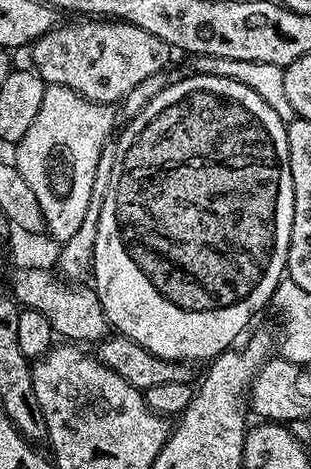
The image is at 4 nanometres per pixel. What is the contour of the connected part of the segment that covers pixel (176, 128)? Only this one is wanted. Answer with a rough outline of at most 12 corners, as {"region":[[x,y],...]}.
{"region":[[226,75],[112,148],[92,286],[197,364],[284,277],[286,123]]}

